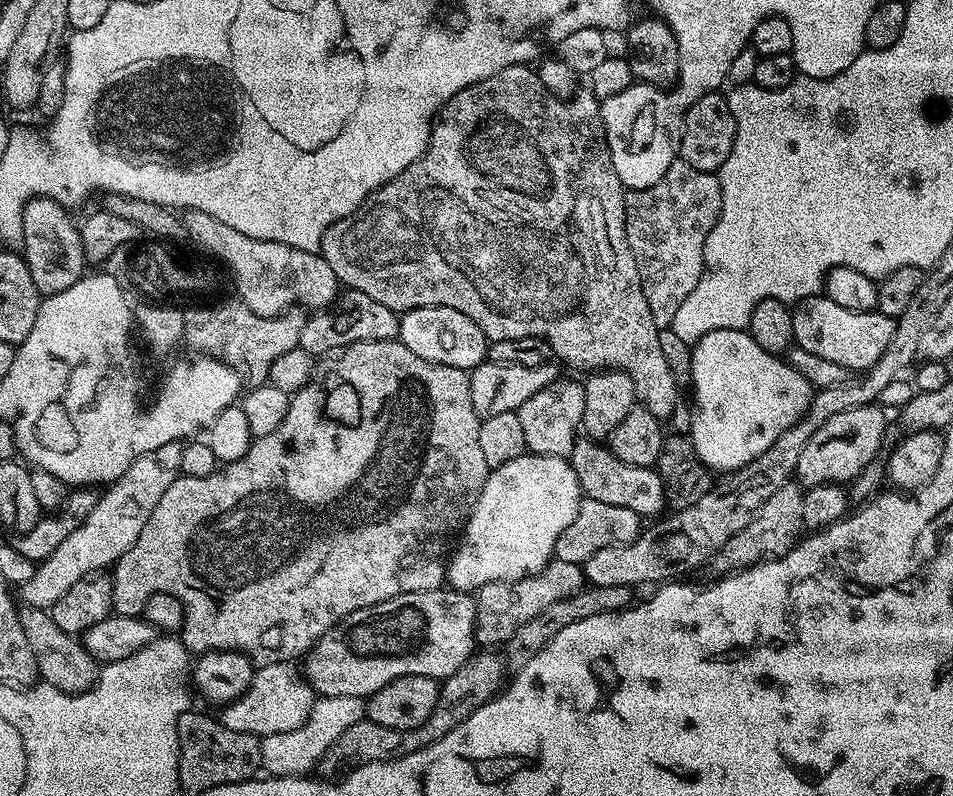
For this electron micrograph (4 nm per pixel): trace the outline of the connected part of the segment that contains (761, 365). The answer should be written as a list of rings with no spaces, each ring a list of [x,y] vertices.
[[[714,330],[691,351],[690,381],[696,408],[691,413],[690,439],[700,461],[713,473],[734,472],[770,450],[810,406],[812,385],[791,364],[762,350],[747,331]]]

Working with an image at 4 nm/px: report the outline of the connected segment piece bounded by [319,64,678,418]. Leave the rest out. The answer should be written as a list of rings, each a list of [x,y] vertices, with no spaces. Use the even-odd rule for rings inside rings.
[[[515,64],[514,66],[506,66],[506,70],[498,70],[498,74],[494,74],[490,78],[486,78],[477,84],[471,84],[469,88],[458,90],[458,94],[454,94],[454,98],[450,98],[440,109],[440,115],[436,117],[432,129],[432,136],[428,140],[428,148],[416,159],[406,170],[402,170],[402,174],[398,174],[394,178],[390,178],[390,182],[386,182],[376,192],[370,193],[363,204],[359,208],[355,208],[353,212],[346,218],[342,218],[338,222],[334,222],[325,230],[324,236],[320,239],[319,255],[324,257],[324,261],[330,266],[330,270],[334,270],[334,274],[340,280],[341,285],[345,289],[353,292],[361,292],[374,298],[374,302],[382,302],[382,306],[390,306],[397,314],[403,314],[412,308],[425,308],[426,306],[450,306],[450,310],[458,310],[458,314],[466,314],[466,318],[470,318],[482,330],[482,334],[488,337],[489,341],[505,340],[506,338],[542,338],[546,342],[550,342],[553,357],[557,361],[565,360],[572,368],[588,368],[587,370],[615,370],[624,372],[630,378],[630,382],[634,382],[634,390],[636,391],[636,399],[646,410],[650,410],[650,414],[661,418],[671,417],[678,405],[676,399],[676,384],[678,378],[670,370],[670,366],[666,362],[666,357],[662,354],[659,346],[658,329],[654,326],[654,318],[650,318],[650,306],[646,302],[646,294],[642,290],[642,282],[638,274],[638,266],[634,254],[628,245],[626,238],[626,230],[624,229],[624,198],[626,189],[621,184],[618,174],[612,168],[612,155],[608,153],[608,142],[604,134],[604,121],[600,118],[601,101],[597,100],[595,94],[591,90],[577,91],[576,95],[566,99],[559,100],[554,94],[550,94],[550,90],[546,90],[546,86],[542,86],[539,71],[533,70],[528,64]]]

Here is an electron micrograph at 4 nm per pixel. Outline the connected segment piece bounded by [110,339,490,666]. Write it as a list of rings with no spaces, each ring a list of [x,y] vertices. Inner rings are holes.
[[[399,339],[358,342],[349,348],[341,348],[331,358],[321,359],[306,387],[291,393],[278,430],[255,437],[246,454],[237,461],[217,467],[216,472],[206,478],[177,476],[170,490],[162,494],[158,506],[154,506],[154,514],[146,518],[146,526],[142,526],[142,534],[138,534],[134,546],[111,565],[113,613],[140,616],[150,594],[174,594],[184,607],[182,639],[189,653],[241,652],[253,665],[263,666],[296,662],[296,659],[307,657],[322,634],[342,618],[354,614],[354,610],[386,602],[398,594],[441,587],[446,580],[444,547],[468,521],[490,471],[486,458],[482,458],[482,446],[478,446],[481,417],[474,414],[468,378],[469,373],[463,368],[442,366],[418,358],[418,354]]]

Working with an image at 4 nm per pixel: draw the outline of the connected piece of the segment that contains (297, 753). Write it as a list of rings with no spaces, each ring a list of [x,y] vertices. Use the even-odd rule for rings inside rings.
[[[328,696],[319,697],[303,725],[297,730],[279,732],[278,734],[268,735],[261,739],[260,744],[260,761],[263,771],[273,776],[299,776],[305,775],[306,770],[314,768],[324,756],[326,750],[330,748],[341,737],[341,734],[352,725],[356,725],[358,721],[367,717],[367,701],[360,696]]]

